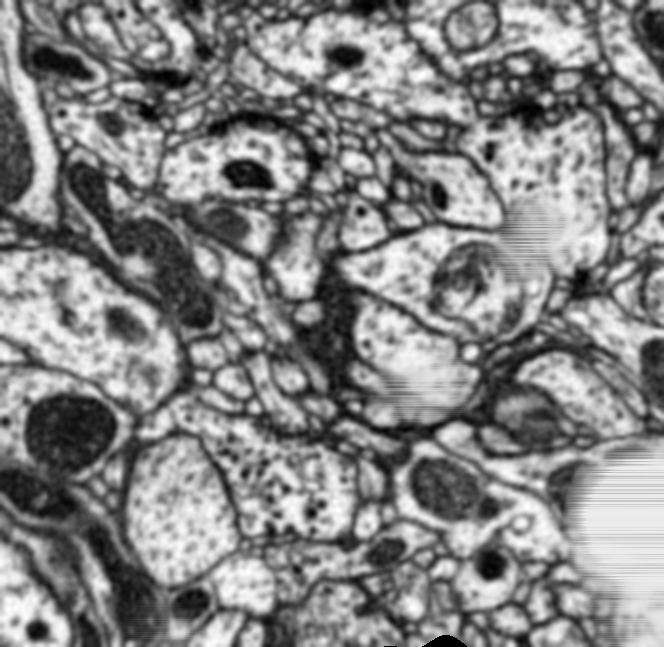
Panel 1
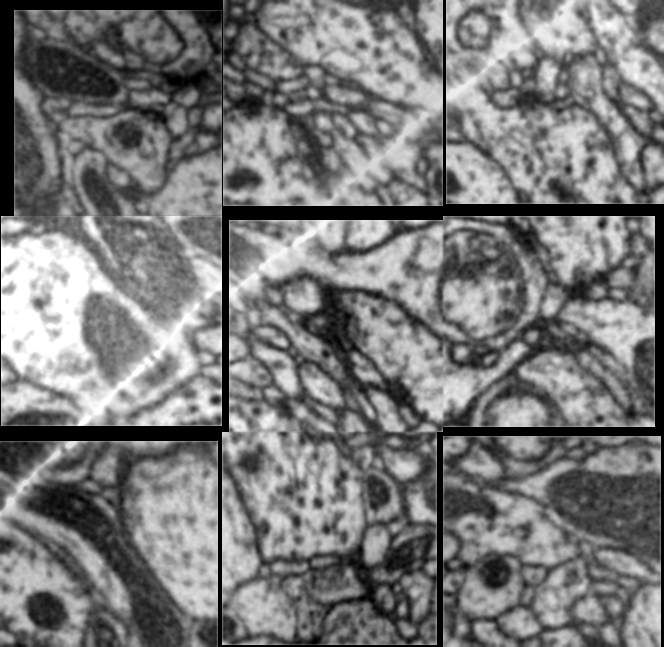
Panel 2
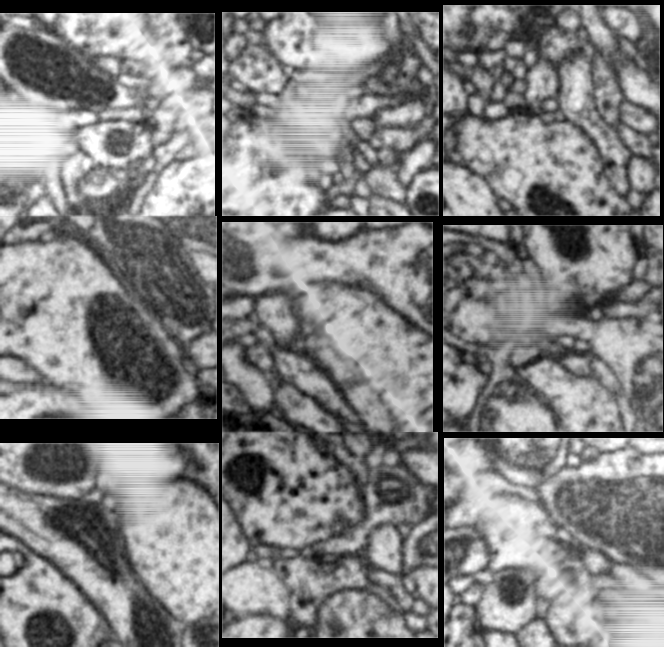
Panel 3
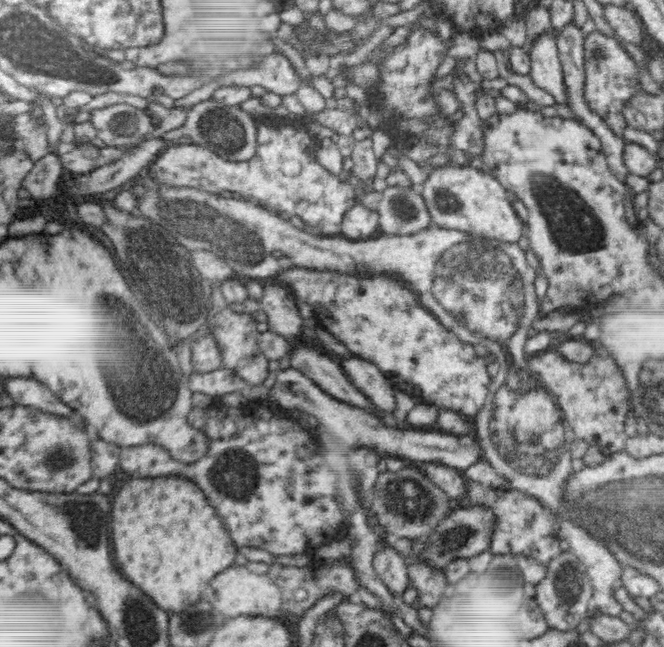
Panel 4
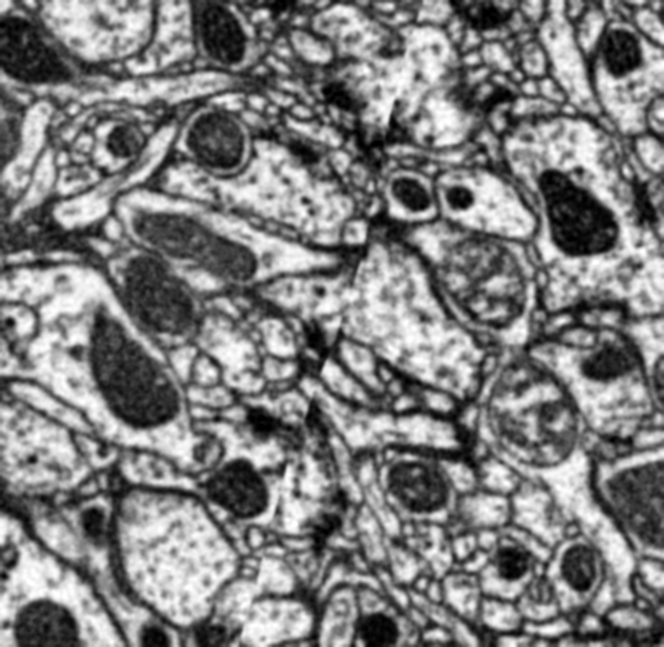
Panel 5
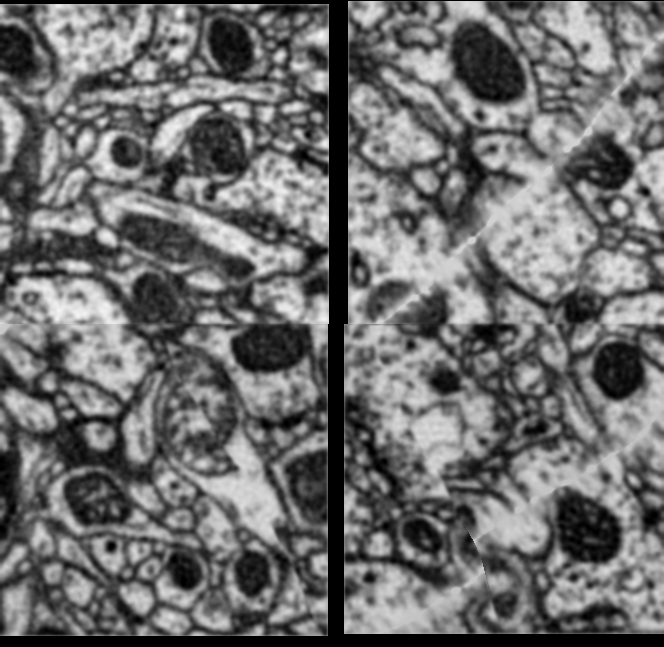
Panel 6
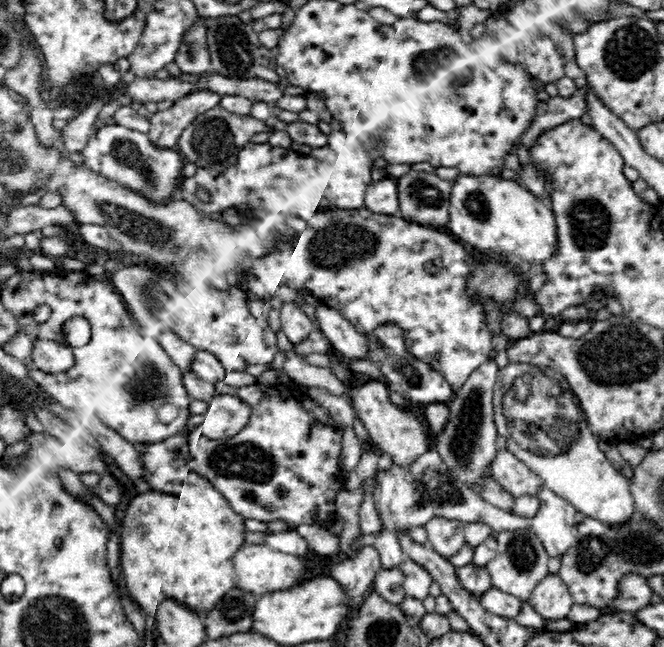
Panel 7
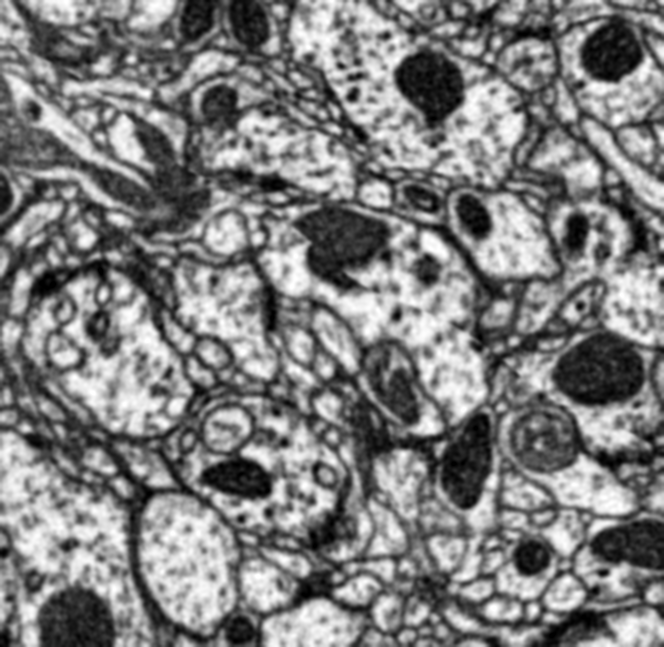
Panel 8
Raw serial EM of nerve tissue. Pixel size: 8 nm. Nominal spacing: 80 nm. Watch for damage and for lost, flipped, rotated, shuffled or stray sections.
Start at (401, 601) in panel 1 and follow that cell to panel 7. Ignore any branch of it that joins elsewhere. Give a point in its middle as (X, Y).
(448, 536)

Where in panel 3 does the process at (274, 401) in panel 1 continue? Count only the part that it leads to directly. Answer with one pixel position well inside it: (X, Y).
(254, 385)

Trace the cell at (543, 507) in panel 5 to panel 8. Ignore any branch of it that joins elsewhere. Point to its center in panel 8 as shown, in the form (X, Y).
(566, 533)

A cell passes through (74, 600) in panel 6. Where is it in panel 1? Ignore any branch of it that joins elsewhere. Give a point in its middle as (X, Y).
(367, 525)

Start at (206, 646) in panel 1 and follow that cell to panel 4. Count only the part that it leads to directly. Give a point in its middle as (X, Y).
(243, 642)

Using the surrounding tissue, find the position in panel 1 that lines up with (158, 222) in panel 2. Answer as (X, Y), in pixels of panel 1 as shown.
(162, 219)

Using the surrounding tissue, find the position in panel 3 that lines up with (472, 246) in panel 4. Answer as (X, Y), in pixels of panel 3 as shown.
(466, 251)

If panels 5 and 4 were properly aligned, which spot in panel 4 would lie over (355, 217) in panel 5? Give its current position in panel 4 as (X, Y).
(361, 204)

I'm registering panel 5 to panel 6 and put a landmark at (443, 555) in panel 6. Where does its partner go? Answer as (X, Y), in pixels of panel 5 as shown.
(435, 213)

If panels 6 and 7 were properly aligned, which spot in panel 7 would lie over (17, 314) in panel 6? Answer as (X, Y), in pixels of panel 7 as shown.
(10, 310)

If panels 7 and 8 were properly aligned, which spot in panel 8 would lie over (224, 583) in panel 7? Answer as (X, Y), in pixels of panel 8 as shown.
(227, 602)

